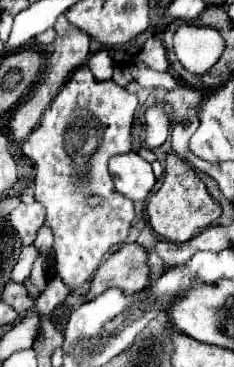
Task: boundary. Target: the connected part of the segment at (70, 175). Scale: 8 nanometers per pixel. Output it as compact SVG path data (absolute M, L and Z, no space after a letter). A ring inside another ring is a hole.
M80 66L64 84L60 94L52 100L50 108L42 116L42 122L28 134L26 142L22 144L22 152L30 156L36 168L36 200L46 208L46 226L50 226L54 232L56 272L70 290L82 288L94 276L104 254L114 244L122 244L128 238L134 218L134 204L114 188L114 182L108 174L108 160L132 150L130 130L136 106L136 94L118 86L114 80L98 82L88 66ZM90 194L100 196L100 204L94 208L86 204L86 196Z

